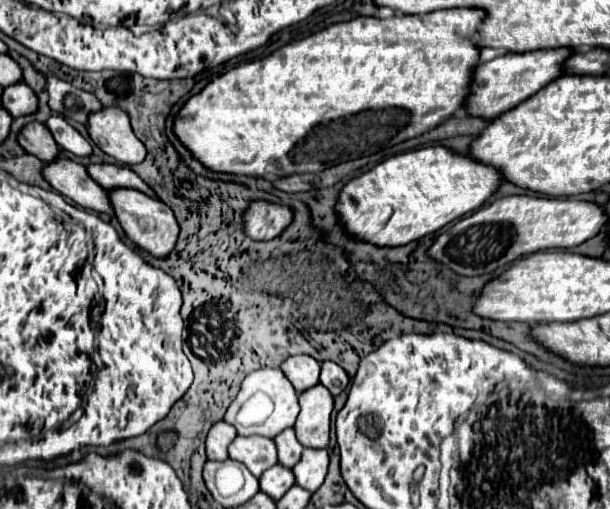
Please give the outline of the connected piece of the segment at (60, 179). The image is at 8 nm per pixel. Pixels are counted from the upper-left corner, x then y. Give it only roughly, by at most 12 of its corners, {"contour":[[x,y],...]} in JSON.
{"contour":[[69,157],[41,169],[43,179],[73,203],[111,213],[107,189]]}

